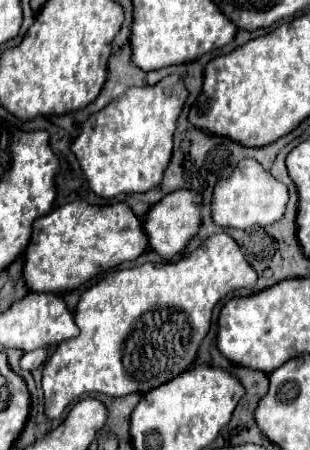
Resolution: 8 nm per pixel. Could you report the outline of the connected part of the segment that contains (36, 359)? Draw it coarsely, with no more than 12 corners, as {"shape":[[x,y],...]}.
{"shape":[[45,348],[23,354],[19,364],[23,370],[43,366],[47,358]]}

